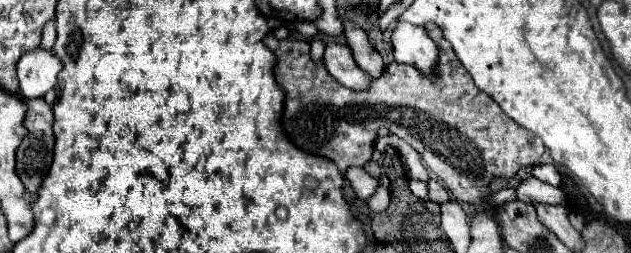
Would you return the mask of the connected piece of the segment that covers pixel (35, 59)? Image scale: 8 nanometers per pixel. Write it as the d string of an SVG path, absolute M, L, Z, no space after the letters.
M35 49L35 53L25 53L17 65L21 95L25 99L43 97L49 89L55 87L61 69L61 61L57 61L51 51Z

